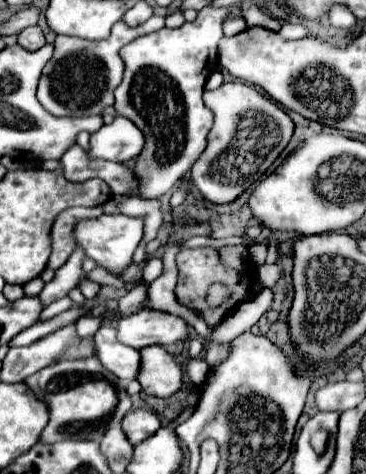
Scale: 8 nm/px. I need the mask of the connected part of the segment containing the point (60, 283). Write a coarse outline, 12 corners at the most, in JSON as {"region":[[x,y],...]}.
{"region":[[77,247],[55,279],[37,295],[45,307],[65,295],[81,279],[83,249]]}

